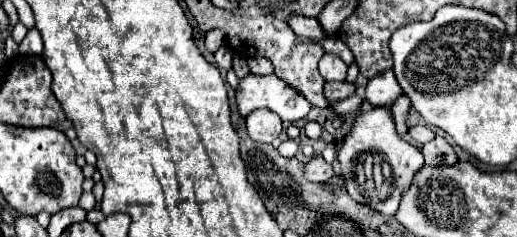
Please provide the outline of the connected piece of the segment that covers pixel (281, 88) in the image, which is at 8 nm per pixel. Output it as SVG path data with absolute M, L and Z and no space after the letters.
M249 74L241 78L237 86L237 106L241 116L249 116L257 108L273 110L285 124L303 120L311 110L311 104L301 96L301 92L293 90L275 74Z

